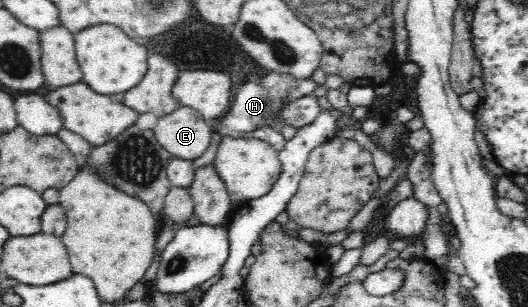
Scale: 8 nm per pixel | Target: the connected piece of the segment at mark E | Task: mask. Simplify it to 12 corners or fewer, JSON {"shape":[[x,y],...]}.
{"shape":[[185,106],[153,133],[172,157],[201,157],[213,141],[208,123]]}

